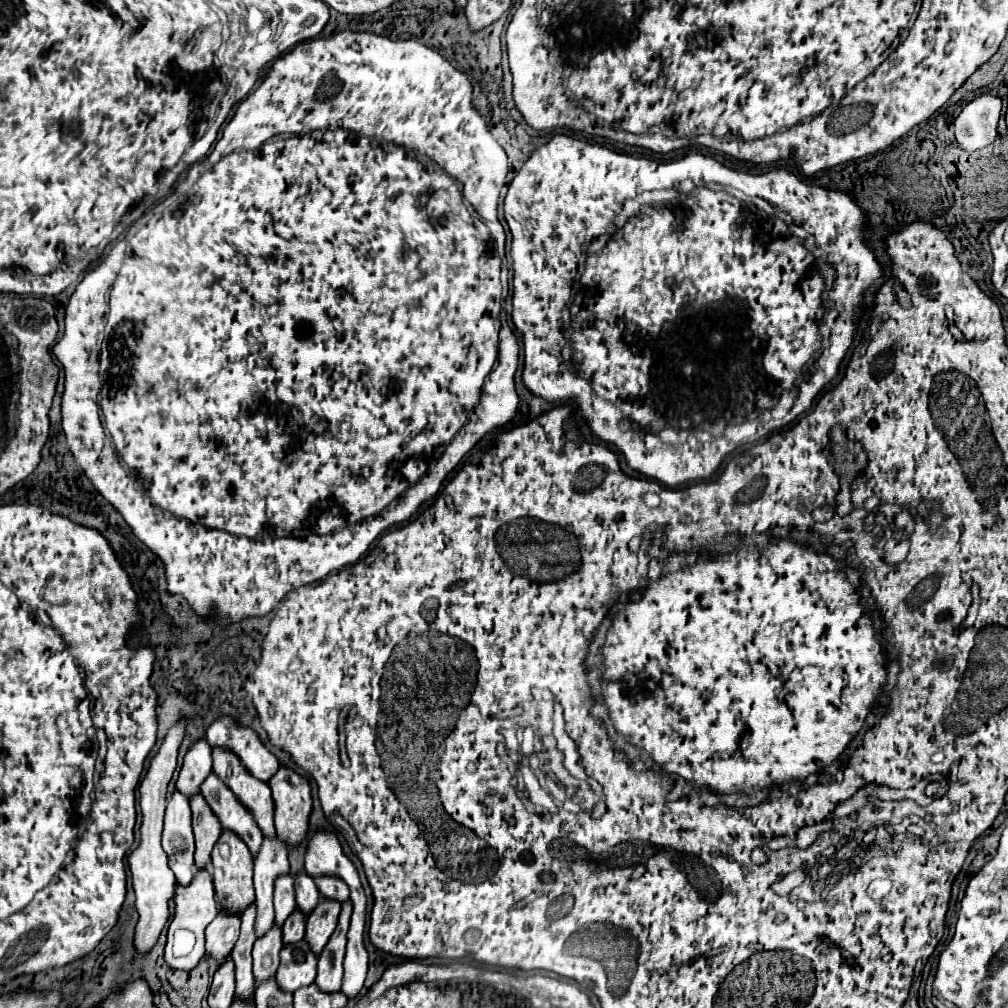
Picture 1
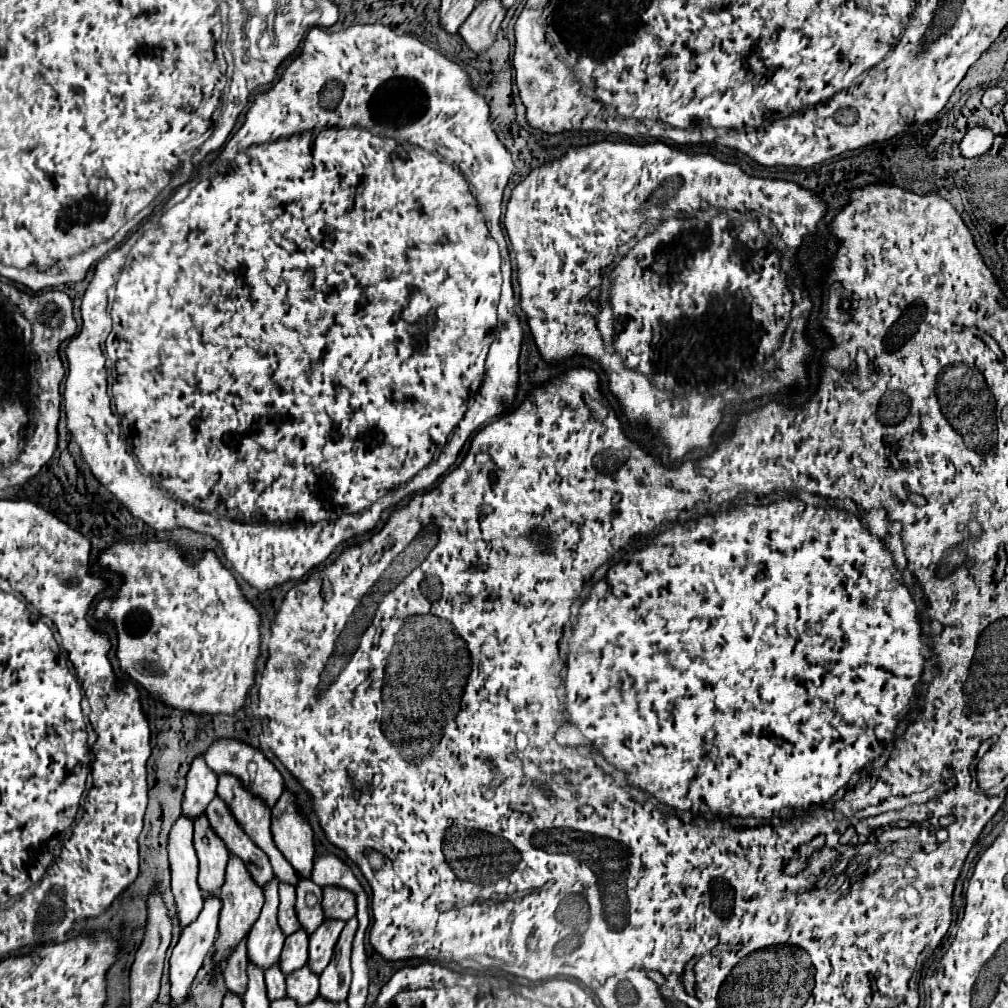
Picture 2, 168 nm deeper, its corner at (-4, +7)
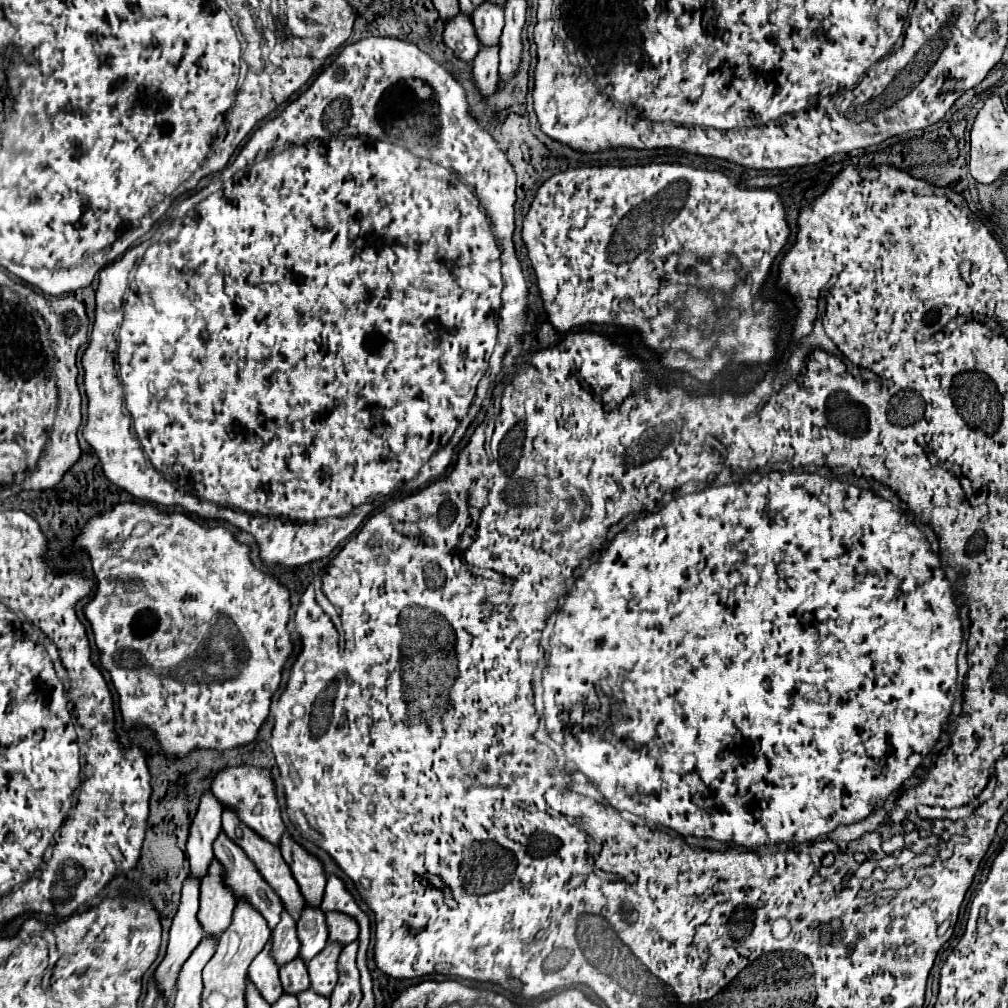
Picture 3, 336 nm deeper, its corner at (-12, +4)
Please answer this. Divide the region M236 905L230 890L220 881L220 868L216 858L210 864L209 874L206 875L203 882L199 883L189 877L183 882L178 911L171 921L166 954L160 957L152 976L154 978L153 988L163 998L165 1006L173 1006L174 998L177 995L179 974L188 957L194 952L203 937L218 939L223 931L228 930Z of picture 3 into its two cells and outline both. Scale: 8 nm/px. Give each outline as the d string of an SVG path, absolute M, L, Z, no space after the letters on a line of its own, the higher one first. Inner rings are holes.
M213 859L210 864L209 874L200 883L199 911L195 915L198 918L200 929L203 930L204 937L219 938L223 931L227 931L233 919L233 911L237 903L232 898L232 894L220 881L220 868L217 859Z
M187 877L185 882L183 882L178 911L171 921L172 926L170 926L170 937L168 937L166 954L160 957L159 963L152 976L152 978L154 978L153 988L156 990L156 993L163 998L165 1006L173 1006L174 998L176 998L177 995L178 979L182 967L204 937L203 930L200 929L198 924L198 918L195 918L195 915L197 915L199 911L199 896L200 883L195 881L195 879Z

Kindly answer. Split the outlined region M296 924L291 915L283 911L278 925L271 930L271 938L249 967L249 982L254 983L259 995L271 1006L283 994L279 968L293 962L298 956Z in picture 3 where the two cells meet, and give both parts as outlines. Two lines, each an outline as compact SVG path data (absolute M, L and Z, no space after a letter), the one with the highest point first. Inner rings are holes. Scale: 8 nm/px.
M283 911L278 925L271 930L271 958L274 958L279 968L293 962L293 959L298 956L299 942L296 924L291 915Z
M270 939L249 967L249 982L254 983L259 995L262 995L266 1003L271 1006L277 1003L283 994L279 979L279 967L274 958L271 958Z

